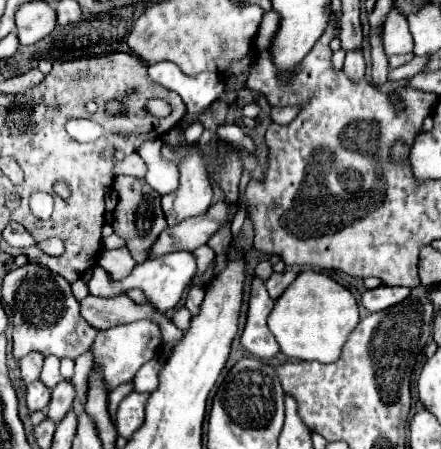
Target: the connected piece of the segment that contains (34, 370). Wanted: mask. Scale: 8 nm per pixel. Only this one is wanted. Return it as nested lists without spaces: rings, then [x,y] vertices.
[[[31,352],[31,354],[27,354],[25,358],[19,360],[19,366],[21,366],[21,378],[25,380],[25,384],[39,380],[43,360],[45,360],[45,356],[41,356],[41,352]]]

